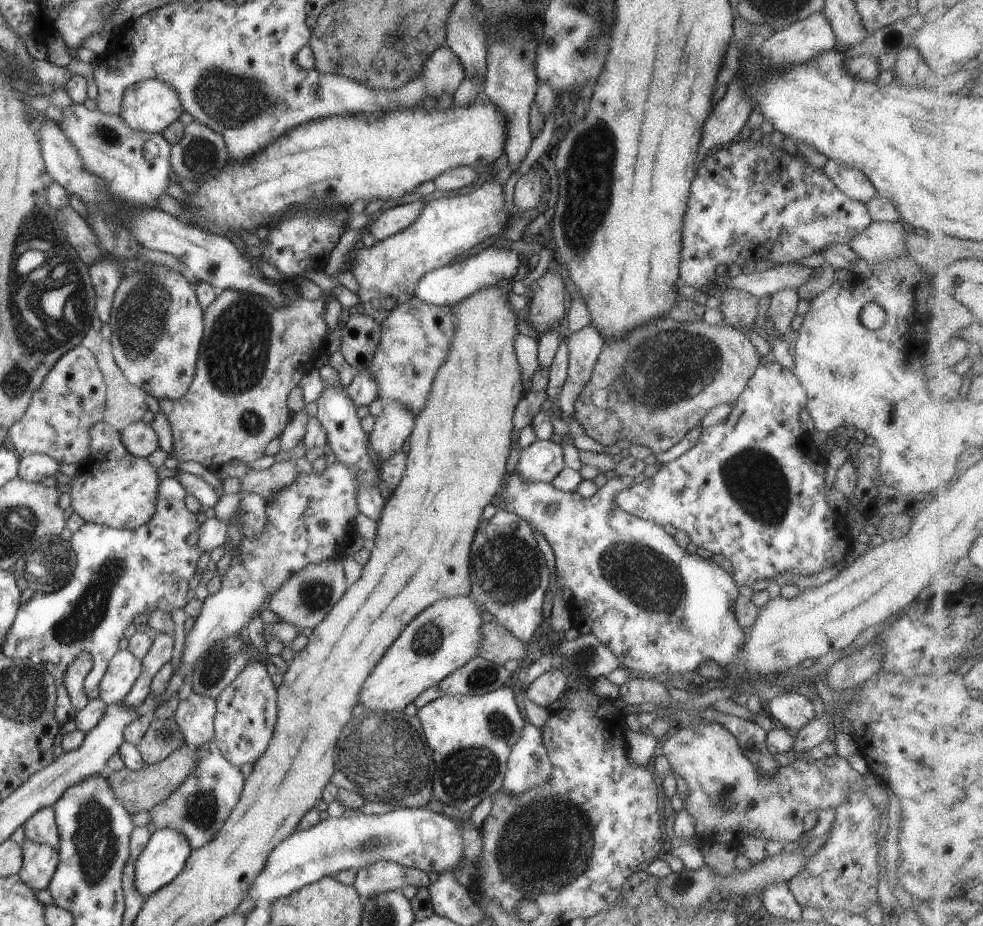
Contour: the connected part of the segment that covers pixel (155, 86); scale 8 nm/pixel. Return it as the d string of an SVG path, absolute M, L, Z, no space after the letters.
M157 78L141 80L125 88L121 104L119 104L119 117L125 122L125 126L145 133L160 133L171 122L178 120L181 112L183 108L175 90L167 82L161 82Z

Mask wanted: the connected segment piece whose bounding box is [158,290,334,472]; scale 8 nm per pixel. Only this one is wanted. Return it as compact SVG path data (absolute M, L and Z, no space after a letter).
M238 290L220 291L215 300L203 309L203 336L196 356L195 374L187 392L177 400L158 404L173 437L173 446L167 456L175 456L179 462L200 463L213 472L230 460L246 463L261 458L265 446L280 436L290 420L286 402L289 392L312 369L316 356L323 352L329 332L323 320L323 310L331 298L334 296L329 291L317 300L297 295L286 307L273 308L263 296Z

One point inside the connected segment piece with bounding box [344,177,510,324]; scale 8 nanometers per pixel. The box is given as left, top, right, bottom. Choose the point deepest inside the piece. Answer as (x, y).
(386, 273)

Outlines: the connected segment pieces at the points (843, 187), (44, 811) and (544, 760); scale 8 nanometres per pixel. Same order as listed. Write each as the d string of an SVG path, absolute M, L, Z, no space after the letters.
M826 160L822 170L835 188L851 200L864 204L871 196L876 195L876 190L871 186L871 182L857 168Z
M50 806L40 808L23 822L26 840L47 844L51 848L58 846L58 830L55 824L54 810Z
M525 723L519 740L511 746L506 766L500 790L513 796L549 780L552 766L543 748L540 729Z

